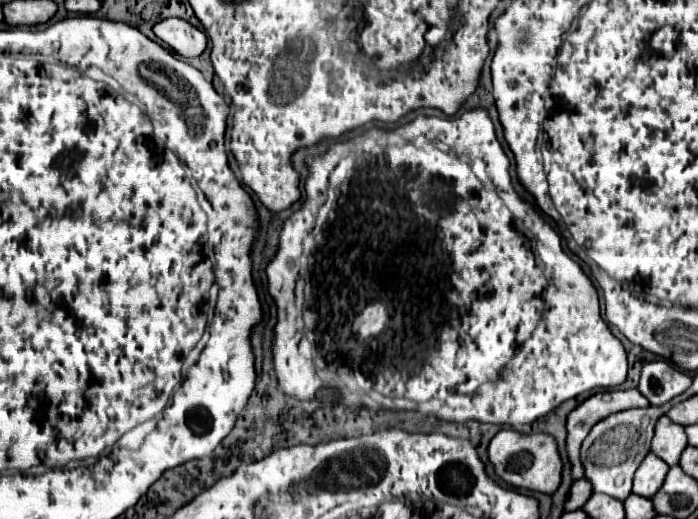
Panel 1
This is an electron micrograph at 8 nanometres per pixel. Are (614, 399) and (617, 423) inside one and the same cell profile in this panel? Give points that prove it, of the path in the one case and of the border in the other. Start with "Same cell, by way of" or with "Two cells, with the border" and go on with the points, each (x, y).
Two cells, with the border (583, 443), (588, 437), (590, 430), (600, 420), (605, 420), (616, 412), (623, 412), (624, 410), (634, 408), (647, 408), (651, 405)

